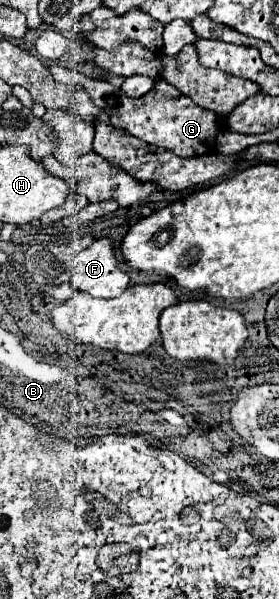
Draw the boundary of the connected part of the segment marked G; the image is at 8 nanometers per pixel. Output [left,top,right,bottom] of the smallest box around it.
[81,77,219,159]

